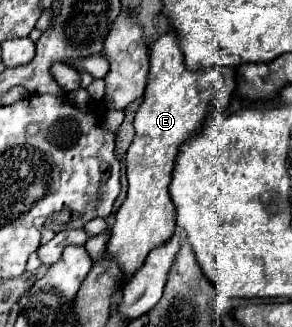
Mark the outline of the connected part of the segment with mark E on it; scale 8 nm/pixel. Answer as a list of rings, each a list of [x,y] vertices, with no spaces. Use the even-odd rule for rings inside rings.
[[[174,29],[168,33],[160,35],[152,45],[150,45],[150,75],[148,75],[148,85],[144,93],[144,103],[140,105],[136,119],[134,119],[134,141],[126,151],[124,163],[126,163],[126,177],[128,177],[128,193],[122,203],[122,207],[116,211],[116,223],[112,225],[112,237],[106,245],[106,251],[114,255],[114,259],[120,263],[124,277],[132,277],[134,271],[144,263],[146,255],[150,249],[166,243],[174,231],[176,231],[176,207],[170,197],[170,181],[172,181],[172,171],[176,165],[176,157],[180,153],[180,147],[196,133],[206,123],[206,117],[216,109],[220,97],[224,101],[230,101],[230,93],[234,91],[234,69],[230,67],[216,67],[216,69],[204,69],[204,71],[188,71],[184,65],[184,55],[180,49],[180,37]]]

